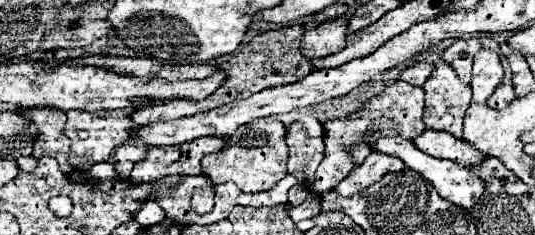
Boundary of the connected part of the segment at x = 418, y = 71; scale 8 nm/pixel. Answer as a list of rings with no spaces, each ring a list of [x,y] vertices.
[[[416,62],[400,74],[400,80],[408,82],[408,84],[414,84],[414,86],[422,86],[426,82],[426,78],[430,76],[430,72],[432,72],[430,62]]]

